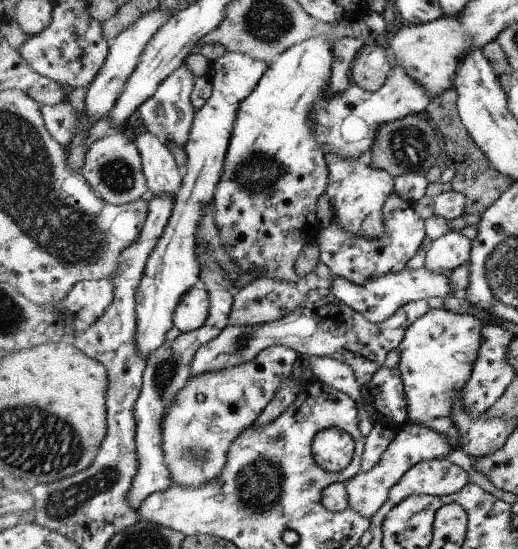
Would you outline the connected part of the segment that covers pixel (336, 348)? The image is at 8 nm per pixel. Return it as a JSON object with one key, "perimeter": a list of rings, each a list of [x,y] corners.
{"perimeter":[[[427,300],[408,302],[397,309],[391,317],[382,322],[370,322],[358,311],[344,303],[328,303],[318,308],[303,307],[300,311],[287,313],[277,321],[261,325],[228,325],[209,345],[205,345],[196,360],[193,361],[193,377],[199,377],[209,371],[223,371],[253,361],[257,354],[272,345],[289,346],[306,360],[314,356],[331,357],[347,363],[353,369],[360,385],[370,385],[373,374],[383,366],[389,351],[398,349],[405,332],[417,319],[430,310]]]}

